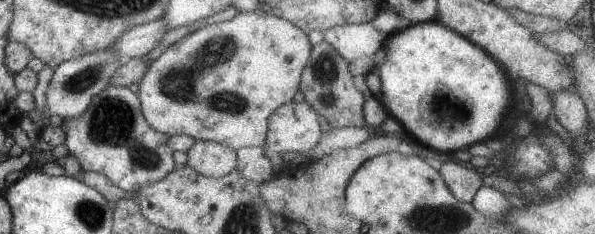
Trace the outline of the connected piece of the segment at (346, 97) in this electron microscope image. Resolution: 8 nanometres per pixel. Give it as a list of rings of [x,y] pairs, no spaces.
[[[327,42],[311,46],[309,58],[301,69],[298,89],[305,101],[319,116],[323,116],[331,127],[362,127],[364,116],[362,104],[363,95],[355,89],[348,71],[348,62],[339,56]]]

